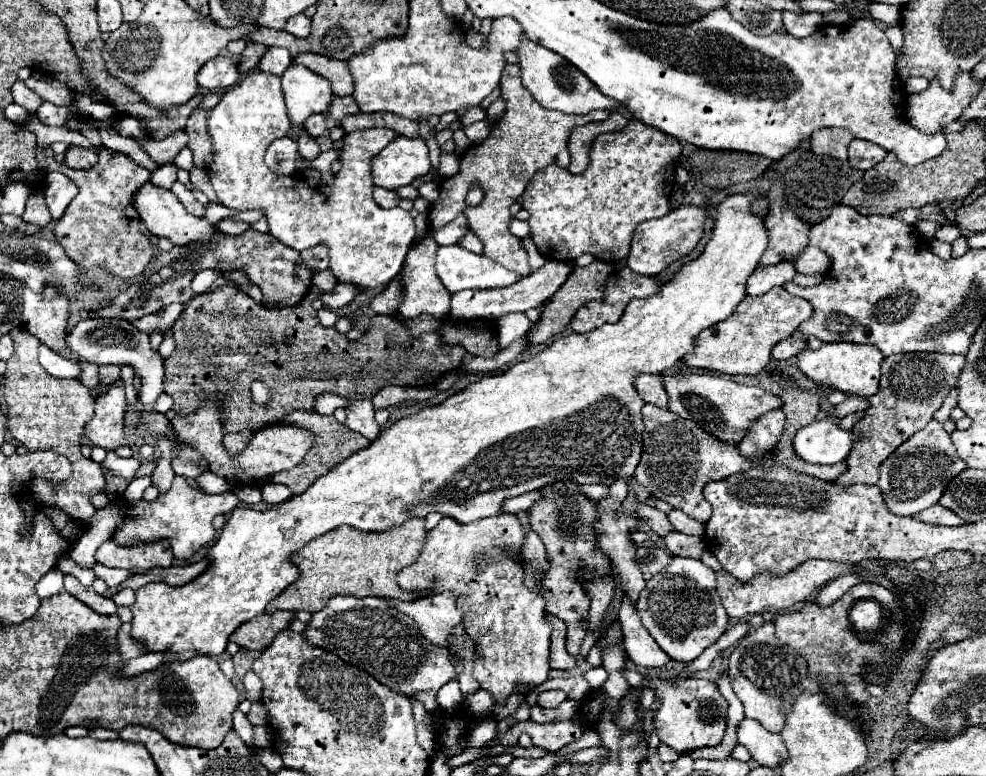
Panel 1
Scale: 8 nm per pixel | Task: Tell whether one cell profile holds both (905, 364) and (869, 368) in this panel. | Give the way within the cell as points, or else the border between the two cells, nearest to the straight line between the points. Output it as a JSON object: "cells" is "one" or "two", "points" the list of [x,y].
{"cells":"two","points":[[868,398],[875,395],[875,393],[877,393],[877,391],[879,390],[880,371]]}

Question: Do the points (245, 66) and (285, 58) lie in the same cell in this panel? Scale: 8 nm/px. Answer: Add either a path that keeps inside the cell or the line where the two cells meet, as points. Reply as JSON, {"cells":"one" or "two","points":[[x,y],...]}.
{"cells":"two","points":[[257,69],[259,61],[261,61],[263,55],[267,52],[268,48]]}

